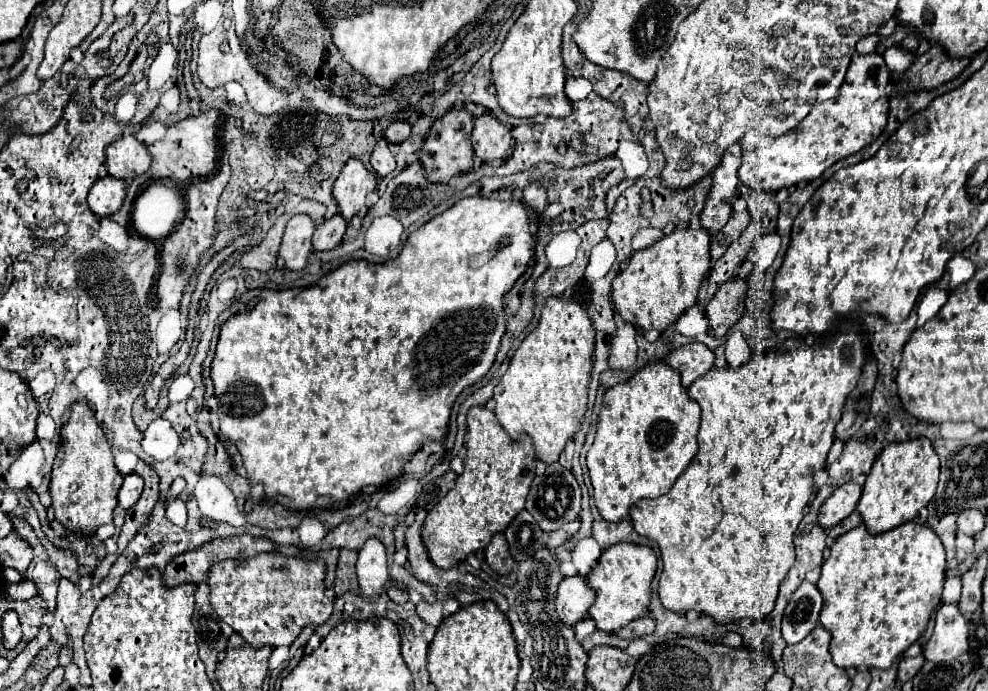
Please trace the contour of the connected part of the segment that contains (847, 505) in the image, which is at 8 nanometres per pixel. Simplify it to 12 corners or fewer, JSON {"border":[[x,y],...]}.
{"border":[[846,482],[822,504],[818,522],[836,526],[854,512],[862,488]]}

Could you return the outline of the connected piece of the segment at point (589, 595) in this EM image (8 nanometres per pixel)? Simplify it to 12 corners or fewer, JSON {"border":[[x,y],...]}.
{"border":[[584,576],[564,578],[556,612],[566,626],[588,616],[596,594]]}

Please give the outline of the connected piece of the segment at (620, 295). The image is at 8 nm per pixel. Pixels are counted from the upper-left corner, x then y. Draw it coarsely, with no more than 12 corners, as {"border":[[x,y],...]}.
{"border":[[674,228],[612,282],[626,322],[664,332],[710,272],[710,232]]}

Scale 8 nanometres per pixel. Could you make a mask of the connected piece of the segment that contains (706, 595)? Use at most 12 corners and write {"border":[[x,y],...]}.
{"border":[[844,318],[688,388],[630,508],[662,604],[764,620],[866,362]]}

